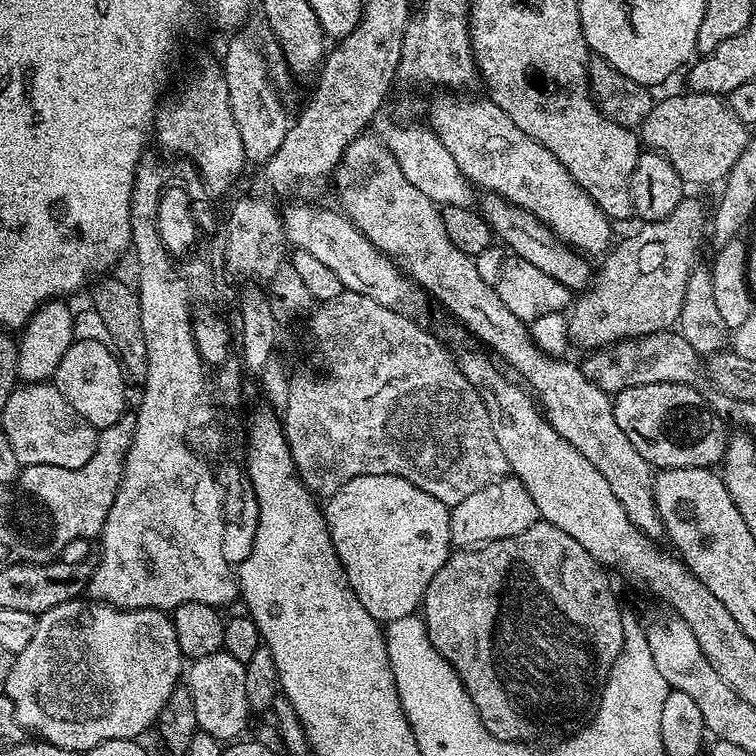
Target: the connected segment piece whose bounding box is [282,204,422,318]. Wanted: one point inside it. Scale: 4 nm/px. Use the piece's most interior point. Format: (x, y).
(330, 236)

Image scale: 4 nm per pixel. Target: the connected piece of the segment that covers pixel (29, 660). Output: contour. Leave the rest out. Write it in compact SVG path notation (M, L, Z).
M77 598L70 602L62 602L62 606L54 606L50 610L36 616L34 638L30 638L30 646L26 650L15 653L10 678L6 678L3 695L10 698L14 706L16 720L25 733L37 732L39 739L46 744L62 746L66 750L74 750L78 754L86 754L94 746L111 740L136 740L140 735L157 723L160 712L166 706L171 692L182 680L182 657L178 638L174 634L171 615L159 612L156 608L114 608L107 602L93 602L88 598Z

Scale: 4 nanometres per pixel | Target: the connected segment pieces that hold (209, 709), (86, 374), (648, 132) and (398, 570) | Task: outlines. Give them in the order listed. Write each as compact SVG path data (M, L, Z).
M223 650L206 658L198 658L187 665L186 685L194 700L198 729L210 734L215 740L232 742L245 735L244 727L248 724L250 709L246 698L244 667L245 661L234 658Z
M73 339L70 350L66 350L66 354L62 354L62 362L58 362L54 383L62 398L66 398L66 402L70 402L70 406L74 406L74 410L78 410L78 414L82 414L82 418L97 430L114 426L114 422L126 414L126 372L109 345Z
M691 90L685 93L685 96L657 99L640 125L639 135L651 151L668 159L670 166L674 166L674 170L678 170L684 179L685 185L719 185L730 174L734 162L738 162L742 150L746 150L749 125L743 124L721 97Z
M370 474L346 482L346 486L327 497L322 511L346 578L354 594L358 594L358 602L366 606L370 618L387 622L413 615L423 605L424 595L434 574L442 570L454 548L449 505L438 502L438 498L426 494L426 490L418 490L418 486L406 482L406 478Z

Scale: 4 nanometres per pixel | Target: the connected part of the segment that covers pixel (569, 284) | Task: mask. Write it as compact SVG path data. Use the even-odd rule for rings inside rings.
M491 194L479 197L478 208L484 220L492 227L495 239L515 259L525 260L530 266L538 266L538 270L543 270L558 282L562 282L562 286L566 286L573 294L583 292L592 283L594 268L593 265L588 265L590 263L589 257L577 252L575 248L560 240L553 234L551 228L547 228L541 220L534 218L534 214L509 204L501 196Z

